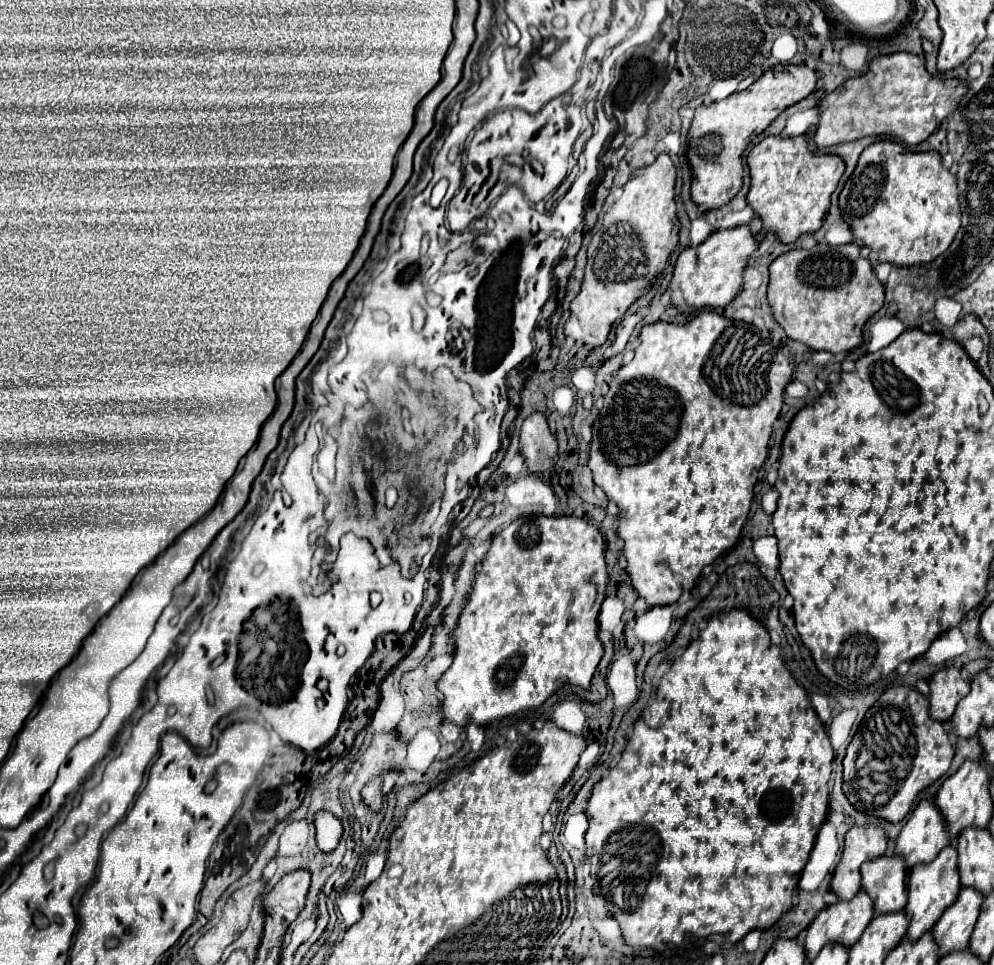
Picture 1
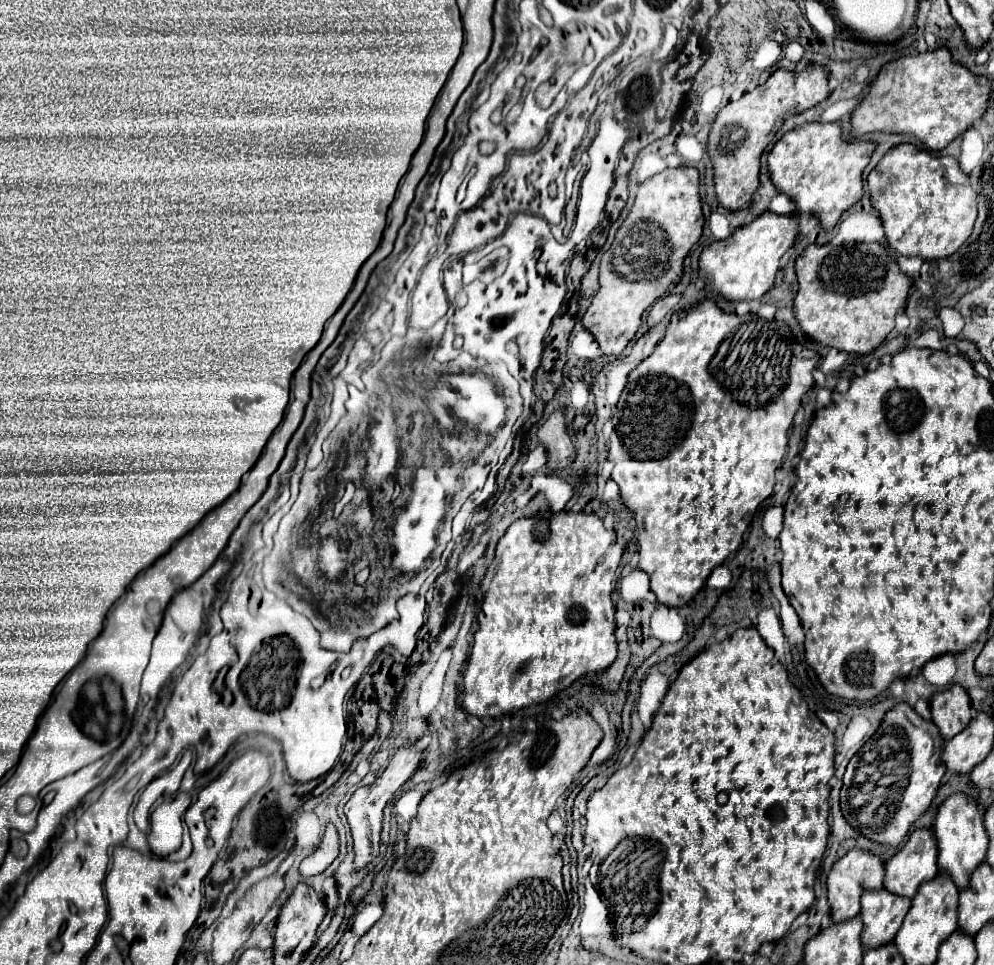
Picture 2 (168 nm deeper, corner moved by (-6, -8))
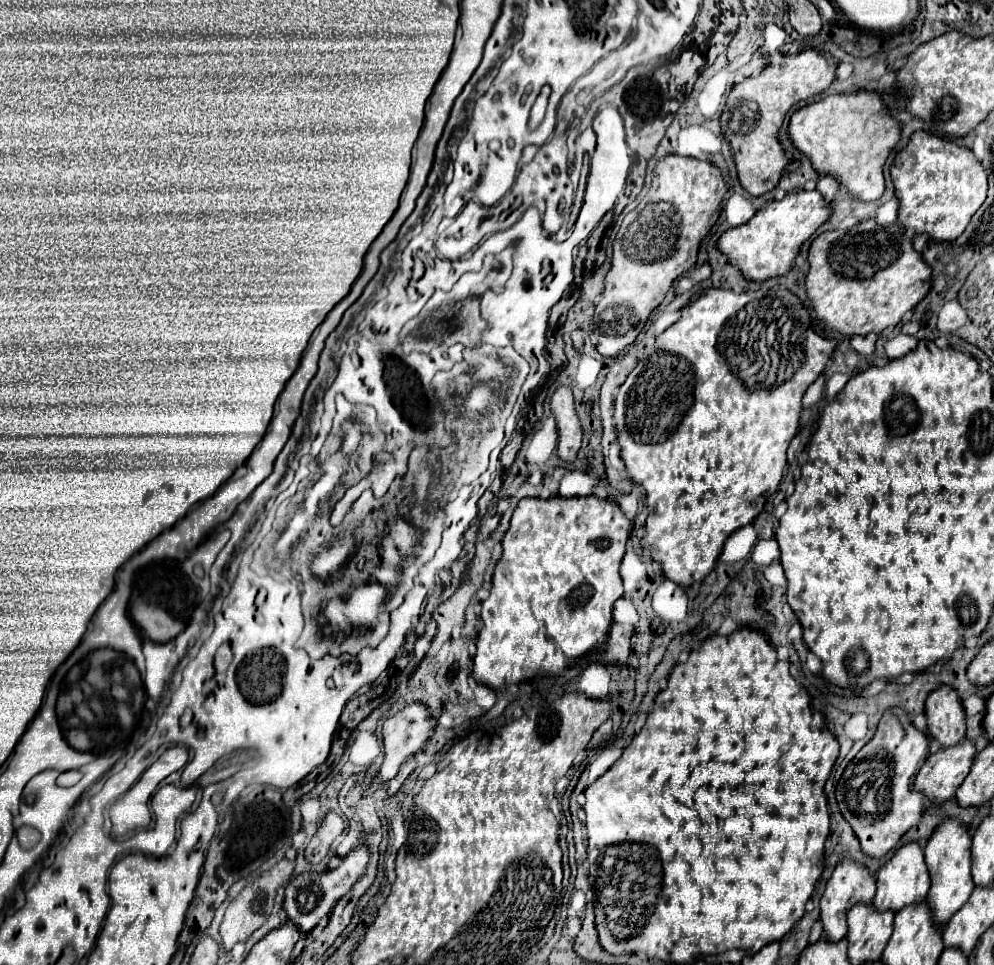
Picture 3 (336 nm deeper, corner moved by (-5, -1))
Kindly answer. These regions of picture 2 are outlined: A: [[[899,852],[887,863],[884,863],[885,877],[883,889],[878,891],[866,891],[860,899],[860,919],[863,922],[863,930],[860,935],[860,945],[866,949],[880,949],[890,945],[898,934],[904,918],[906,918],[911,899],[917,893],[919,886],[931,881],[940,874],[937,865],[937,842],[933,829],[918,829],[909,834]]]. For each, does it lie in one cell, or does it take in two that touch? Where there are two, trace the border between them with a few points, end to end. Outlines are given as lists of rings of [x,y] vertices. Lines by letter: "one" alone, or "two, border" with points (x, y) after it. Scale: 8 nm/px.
A: two, border (883, 889), (897, 894), (910, 899)

